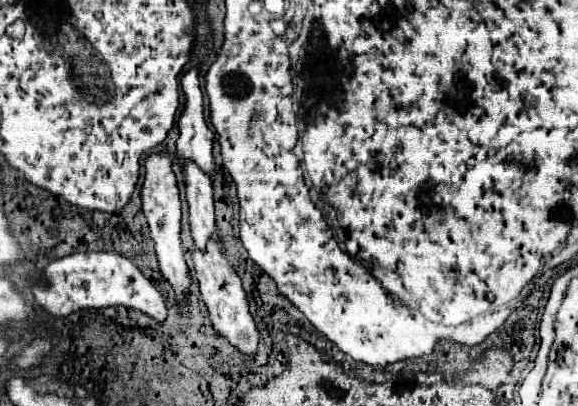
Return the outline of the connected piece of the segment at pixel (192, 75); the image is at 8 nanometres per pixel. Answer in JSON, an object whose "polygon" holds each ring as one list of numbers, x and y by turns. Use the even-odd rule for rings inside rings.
{"polygon":[[188,69,182,79,182,91,186,95,186,105,178,121,180,137,176,141,176,157,180,163,184,159,192,159,198,163,208,175,214,175,214,159,212,159,212,141,214,133,208,129,204,119,204,97,198,85,198,69]]}

